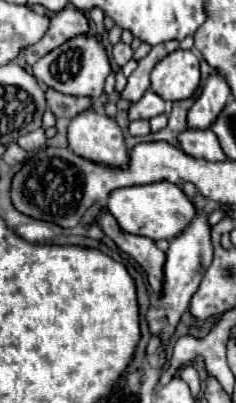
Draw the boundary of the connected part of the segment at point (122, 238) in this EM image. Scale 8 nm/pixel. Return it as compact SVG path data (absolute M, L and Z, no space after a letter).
M109 212L99 214L99 222L103 232L127 254L131 254L147 272L149 286L153 288L153 296L159 298L163 292L163 264L165 264L165 252L161 252L151 238L127 234L119 228L117 220Z

